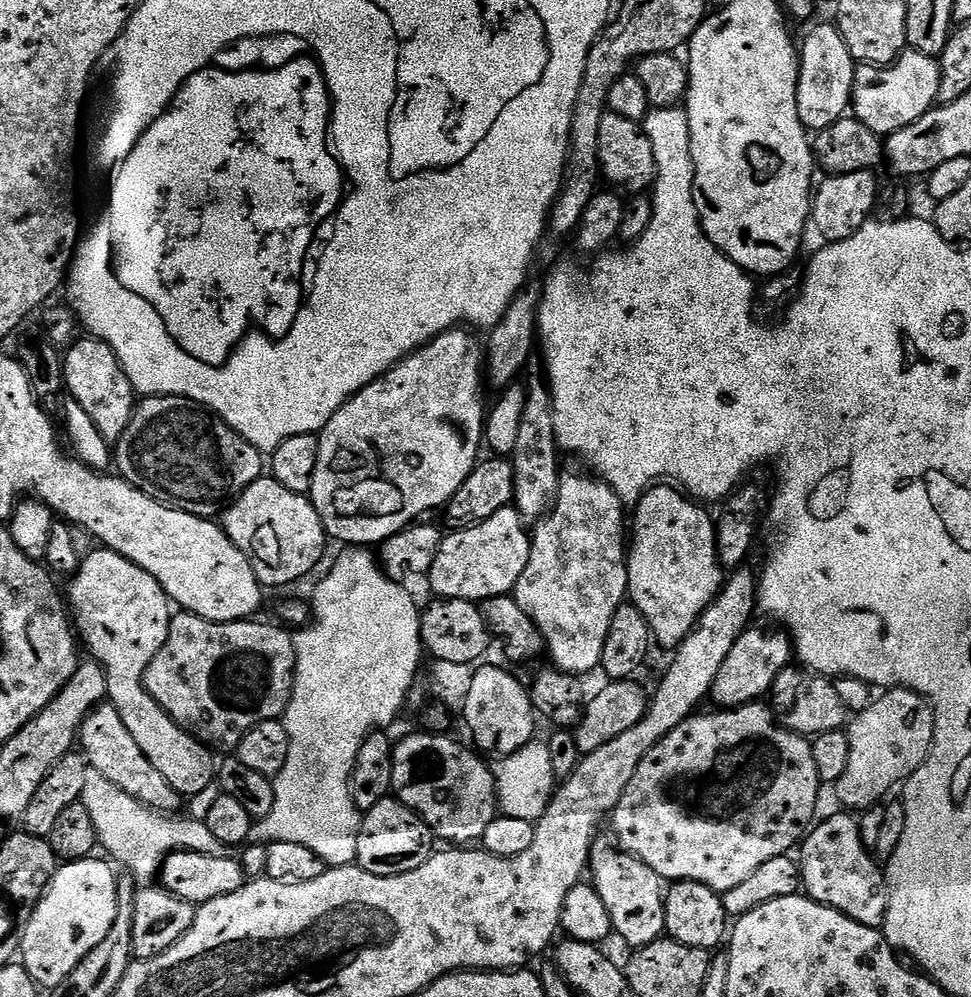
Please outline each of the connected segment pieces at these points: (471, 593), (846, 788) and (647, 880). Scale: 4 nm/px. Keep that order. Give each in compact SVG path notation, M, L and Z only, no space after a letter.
M509 506L476 527L445 535L428 575L432 594L444 600L473 602L509 595L529 564L531 535L524 527L526 524L519 512Z
M897 686L877 695L869 708L855 719L846 728L850 742L850 763L846 766L846 774L842 774L840 781L835 784L834 792L848 807L845 809L867 810L877 807L891 788L899 789L928 761L936 716L925 697L919 696L911 688Z
M597 838L592 844L590 880L602 902L606 902L606 908L610 910L615 935L620 935L629 944L629 949L645 948L665 935L666 881L654 874L654 870L646 866L646 862L634 858L628 852L620 851L619 847L614 846L613 841L609 840Z

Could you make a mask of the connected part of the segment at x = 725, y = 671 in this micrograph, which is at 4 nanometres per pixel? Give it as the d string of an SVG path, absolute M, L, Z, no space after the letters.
M749 627L734 642L734 650L726 654L726 662L722 662L722 670L718 670L718 678L714 678L714 686L710 693L710 700L717 709L727 710L730 708L740 708L743 704L757 703L764 695L771 693L777 687L780 675L783 677L789 671L788 663L794 660L794 641L787 631L776 630L771 632L768 628Z

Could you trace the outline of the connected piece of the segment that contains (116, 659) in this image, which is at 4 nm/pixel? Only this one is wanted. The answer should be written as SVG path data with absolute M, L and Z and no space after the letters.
M100 546L88 557L81 559L80 569L71 577L69 584L72 585L69 586L68 592L66 588L66 600L74 613L75 631L83 647L85 644L92 651L91 659L103 666L108 679L107 699L122 718L122 722L126 722L126 730L130 730L134 742L138 742L138 750L142 750L142 754L150 758L150 766L154 766L154 770L158 770L158 774L162 774L162 778L166 778L166 782L170 782L170 786L180 793L181 797L196 796L199 792L206 791L211 784L213 787L213 753L200 741L195 740L189 732L183 732L168 717L166 710L162 710L162 706L154 702L144 685L144 675L150 662L154 662L158 650L162 650L162 646L168 640L168 633L172 630L174 608L160 583L146 569L130 562L120 552L111 552L109 548Z

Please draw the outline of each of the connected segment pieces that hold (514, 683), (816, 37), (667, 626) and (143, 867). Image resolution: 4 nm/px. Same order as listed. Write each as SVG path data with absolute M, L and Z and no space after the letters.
M494 665L476 670L470 694L466 695L464 702L462 719L468 723L468 732L473 740L471 743L485 757L503 758L514 754L533 743L535 737L532 735L536 732L538 713L532 706L531 691L518 677L511 676L508 672L507 667L496 668Z
M835 23L820 24L799 49L800 81L798 82L798 118L809 133L815 134L845 119L852 106L858 61L850 54L850 46L842 38Z
M653 486L640 497L640 503L635 505L634 512L636 517L630 520L630 547L627 549L628 557L628 594L627 599L638 610L642 610L642 618L646 618L646 622L652 631L652 639L657 645L660 644L669 650L679 648L684 639L696 628L704 611L710 607L712 601L720 595L722 585L725 583L726 576L720 566L718 558L718 550L716 549L716 521L713 513L708 513L707 507L701 506L695 499L689 498L683 491L677 490L672 486Z
M89 767L86 772L85 789L81 804L86 806L94 821L97 841L106 848L132 876L137 879L152 879L159 873L165 858L172 852L188 851L210 857L224 857L227 845L211 834L205 821L190 820L183 816L171 816L155 812L136 799L119 790L98 770Z

